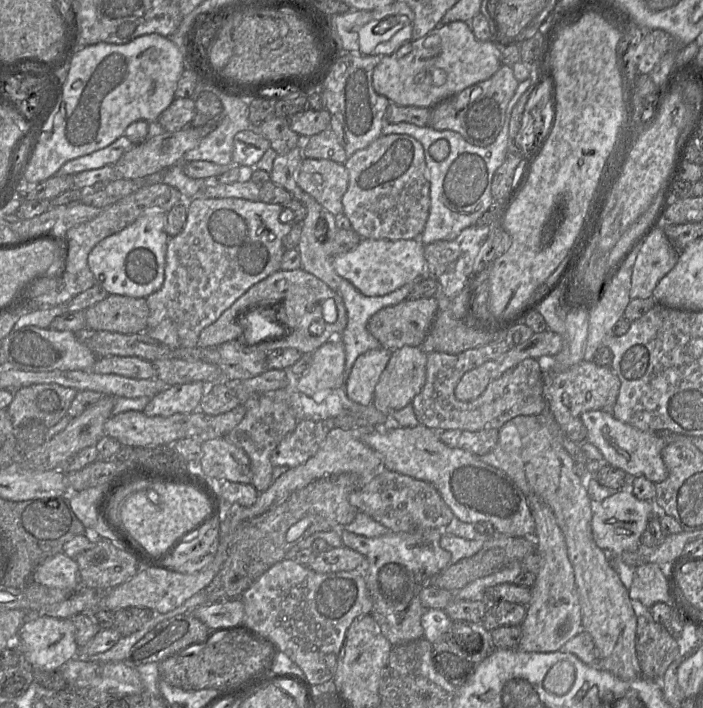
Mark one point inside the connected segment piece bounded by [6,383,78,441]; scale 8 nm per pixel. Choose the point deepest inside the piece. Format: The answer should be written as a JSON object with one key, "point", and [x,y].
{"point":[48,403]}

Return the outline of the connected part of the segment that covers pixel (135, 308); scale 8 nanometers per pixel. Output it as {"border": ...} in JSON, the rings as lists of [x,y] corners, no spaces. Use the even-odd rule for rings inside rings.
{"border":[[[109,294],[85,310],[86,327],[123,334],[145,332],[148,305],[145,298]]]}

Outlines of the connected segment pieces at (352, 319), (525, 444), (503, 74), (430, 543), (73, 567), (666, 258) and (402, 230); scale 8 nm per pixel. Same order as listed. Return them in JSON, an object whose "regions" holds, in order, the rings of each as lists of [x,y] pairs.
{"regions":[[[[342,278],[342,282],[340,283],[337,293],[342,297],[345,308],[347,310],[347,326],[340,336],[340,339],[343,342],[345,348],[344,384],[355,360],[361,354],[369,350],[379,349],[382,347],[380,342],[367,330],[367,323],[369,319],[382,308],[394,306],[406,300],[409,293],[413,290],[415,284],[415,282],[405,284],[404,286],[384,296],[368,297],[358,291],[358,289],[356,289],[356,287],[349,281]]],[[[546,412],[541,415],[517,416],[506,422],[498,430],[498,440],[493,450],[479,458],[506,473],[525,496],[537,496],[551,508],[563,533],[568,558],[574,570],[582,630],[588,632],[594,641],[598,665],[623,681],[642,679],[643,674],[636,655],[637,616],[632,607],[629,590],[615,570],[610,555],[599,548],[593,539],[591,521],[595,504],[588,495],[585,482],[576,473],[571,449],[566,448],[555,433],[549,430]]],[[[501,65],[489,79],[464,89],[432,108],[428,126],[438,131],[455,131],[470,144],[486,147],[496,140],[502,130],[507,105],[513,97],[518,84],[519,82],[514,76],[512,67]]],[[[341,529],[340,534],[341,534],[343,546],[350,548],[354,551],[357,551],[365,557],[365,566],[361,569],[355,569],[355,570],[362,570],[364,574],[366,587],[372,600],[372,609],[371,609],[370,615],[378,624],[383,636],[388,640],[388,642],[392,646],[404,644],[410,641],[419,640],[423,638],[424,630],[421,625],[421,617],[426,612],[427,609],[422,605],[420,598],[419,598],[419,593],[423,589],[423,587],[429,585],[429,580],[432,577],[436,576],[437,574],[445,570],[449,565],[451,565],[450,564],[451,554],[440,546],[440,538],[443,534],[443,531],[440,529],[429,529],[429,530],[424,530],[424,531],[417,531],[414,533],[390,532],[389,534],[386,534],[380,537],[368,538],[368,537],[357,535],[357,534],[348,532],[344,529]]],[[[63,552],[46,559],[35,569],[32,581],[58,589],[77,589],[80,585],[78,564]]],[[[662,227],[653,230],[642,244],[633,265],[631,299],[652,297],[659,281],[677,264],[679,253]]],[[[407,134],[381,135],[366,148],[349,156],[344,166],[349,174],[349,182],[342,198],[343,213],[362,239],[406,240],[422,234],[429,217],[431,200],[429,172],[419,141]]]]}

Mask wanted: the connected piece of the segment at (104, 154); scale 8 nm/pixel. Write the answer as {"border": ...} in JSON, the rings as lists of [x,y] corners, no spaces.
{"border":[[[122,135],[105,148],[66,162],[56,175],[74,175],[85,170],[114,165],[125,152],[144,141],[145,137]]]}

